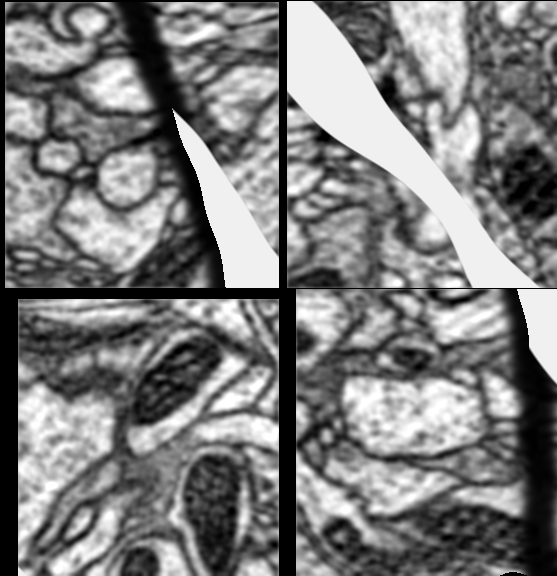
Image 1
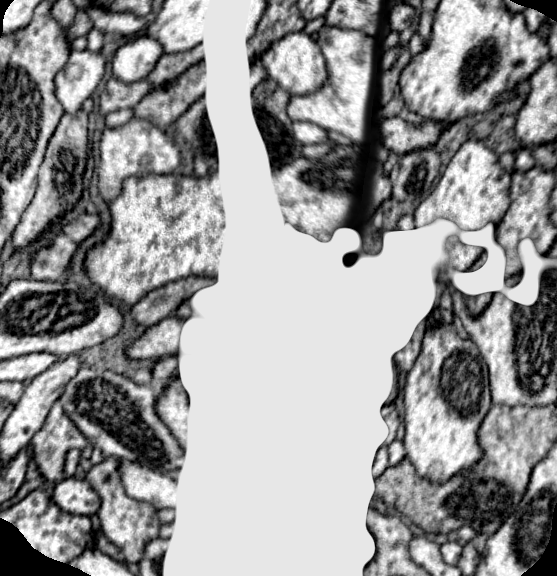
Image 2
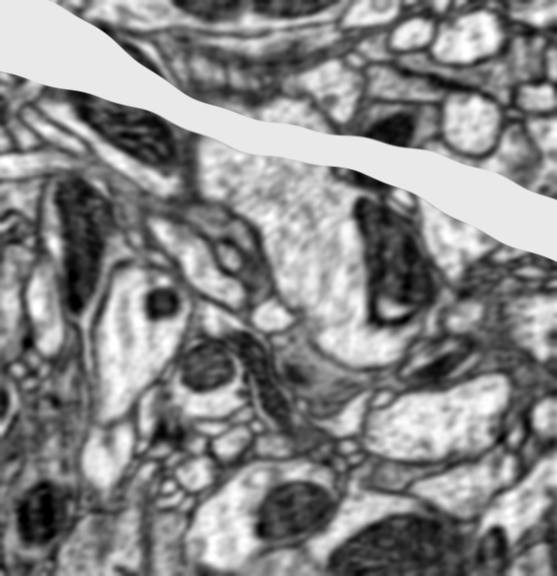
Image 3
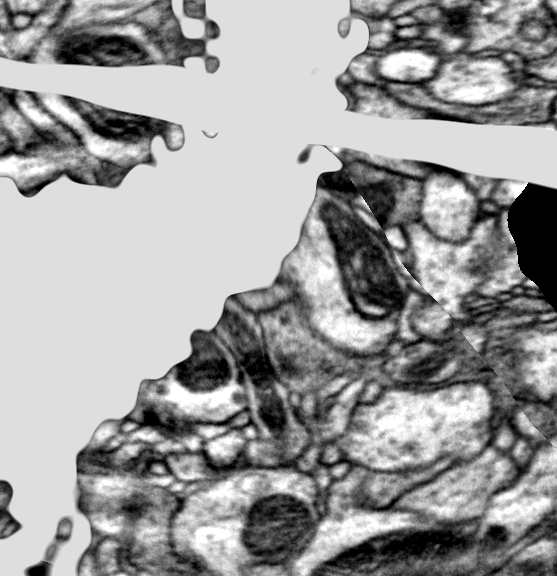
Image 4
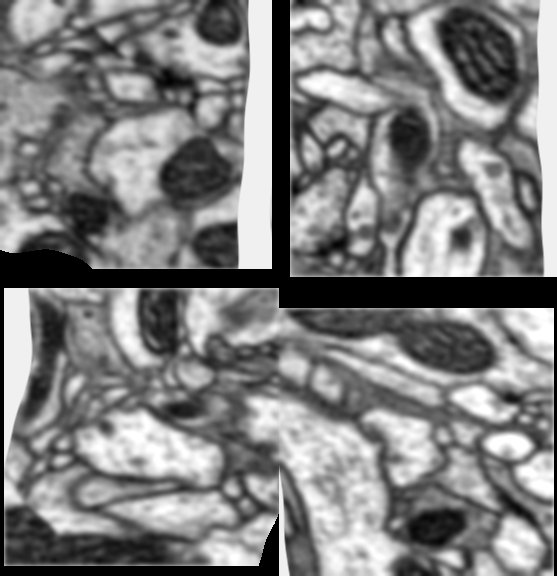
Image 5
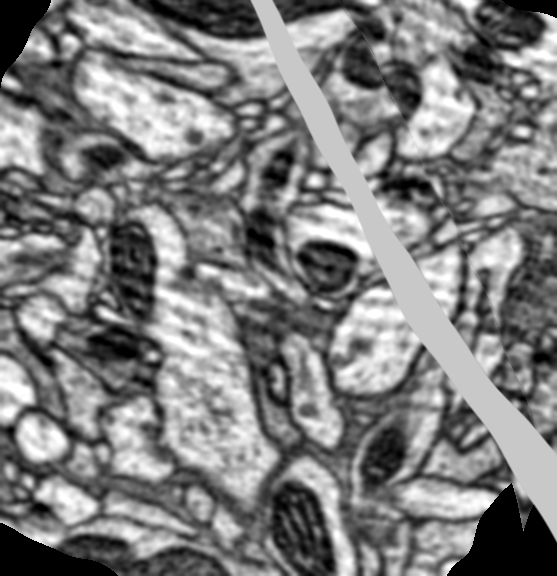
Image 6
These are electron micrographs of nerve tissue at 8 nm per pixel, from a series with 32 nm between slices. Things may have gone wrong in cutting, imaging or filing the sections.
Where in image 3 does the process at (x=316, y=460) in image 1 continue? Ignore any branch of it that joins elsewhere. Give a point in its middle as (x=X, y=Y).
(x=529, y=450)

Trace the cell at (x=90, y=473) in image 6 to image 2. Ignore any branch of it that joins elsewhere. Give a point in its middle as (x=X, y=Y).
(x=118, y=94)

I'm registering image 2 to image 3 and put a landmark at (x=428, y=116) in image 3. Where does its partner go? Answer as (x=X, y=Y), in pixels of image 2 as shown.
(x=267, y=92)

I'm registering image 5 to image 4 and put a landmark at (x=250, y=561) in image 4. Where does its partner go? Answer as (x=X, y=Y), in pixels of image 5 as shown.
(x=157, y=195)

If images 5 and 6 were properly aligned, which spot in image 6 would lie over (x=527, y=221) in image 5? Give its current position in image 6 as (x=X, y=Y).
(x=282, y=353)

